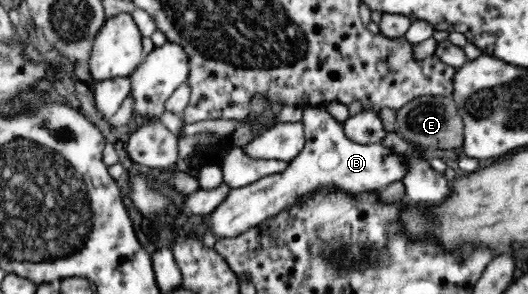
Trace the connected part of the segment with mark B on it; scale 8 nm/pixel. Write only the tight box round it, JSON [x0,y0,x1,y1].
[195,106,410,239]

